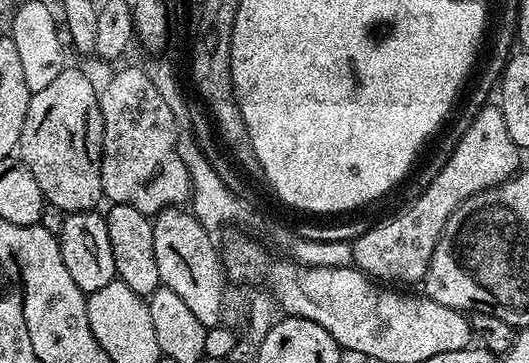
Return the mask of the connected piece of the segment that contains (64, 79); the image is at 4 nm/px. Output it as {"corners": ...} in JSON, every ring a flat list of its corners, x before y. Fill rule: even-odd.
{"corners":[[66,66,59,74,59,78,55,78,45,87,44,90,32,93,27,106,27,118,23,118,23,130,21,131,21,143,19,145,19,158,29,167,31,174,35,174,35,182,39,182,39,190,45,195,46,201,50,205,53,204,57,208,62,208,62,213,71,212,87,212,98,207,97,203,102,203,101,194,101,151,103,150,103,114,99,106,99,88,95,83,92,84,79,69,73,66]]}

